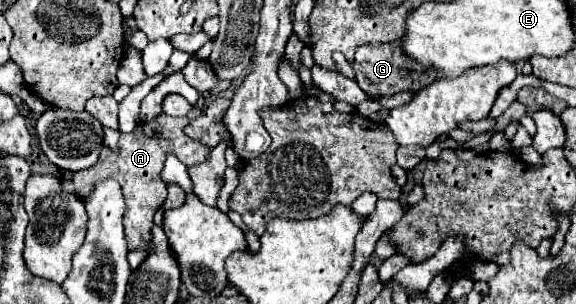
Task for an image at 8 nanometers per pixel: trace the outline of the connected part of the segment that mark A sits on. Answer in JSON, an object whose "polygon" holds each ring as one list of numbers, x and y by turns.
{"polygon":[[160,113,152,121,138,123,136,129,128,135,120,135,120,151,112,151,110,147,102,145,100,159,90,169,84,169,80,173,74,173,74,191,78,197,88,197,94,183,102,179,116,179,122,187,124,199,126,199,126,213,124,213,124,233,128,241,128,249,152,249,152,227,154,227,154,213,162,207,162,203,168,197,168,187,160,179,160,171,164,167,164,159,172,153,176,155,186,167,194,167,200,163,206,163,210,157,210,147,190,139,184,133,184,127,190,123,188,117,170,117,166,113]]}

